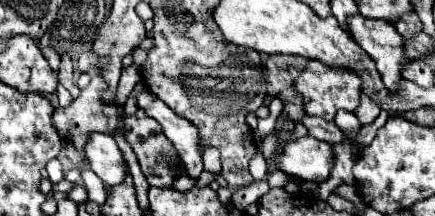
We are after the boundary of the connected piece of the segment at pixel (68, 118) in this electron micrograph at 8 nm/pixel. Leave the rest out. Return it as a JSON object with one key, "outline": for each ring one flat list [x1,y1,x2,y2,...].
{"outline":[[87,51,87,53,81,55,77,67,79,67,81,73,87,73,87,75,91,77,91,83,79,93,79,97,77,97,67,109,61,109,61,107,55,109,55,113,53,113,53,125,55,125,55,129,57,129,63,137,71,137,73,143,75,143,75,147,77,147,77,151,83,153,83,145,85,145,85,141,87,141,87,135,91,135,91,133,109,133,109,135,113,135,113,133,115,133,117,113,119,113,121,109,119,109,115,103,113,103,113,105,101,103,101,91,107,87,107,83,105,83,103,77,99,75,99,71,97,71,97,57,95,57,91,51]]}

